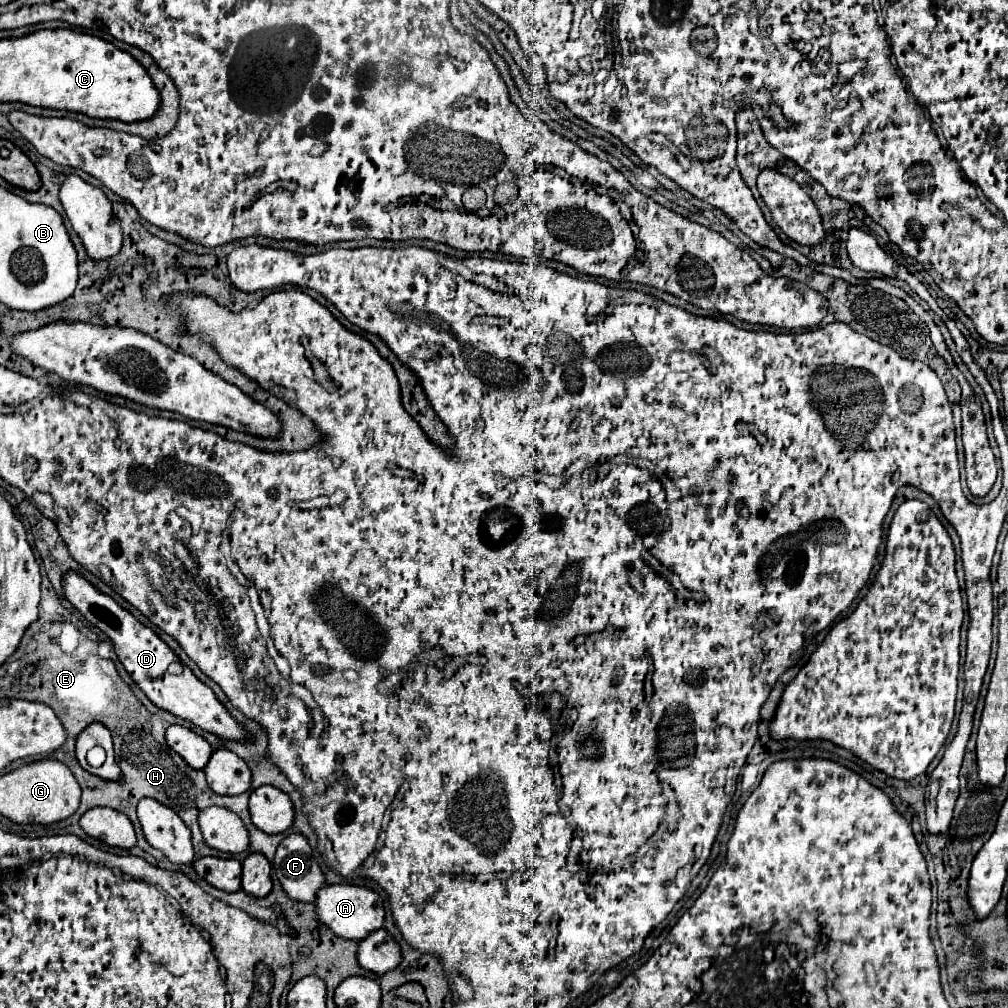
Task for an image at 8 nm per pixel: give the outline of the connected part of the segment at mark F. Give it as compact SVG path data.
M288 835L280 841L274 855L274 877L290 899L312 903L316 891L324 885L318 859L302 835Z

